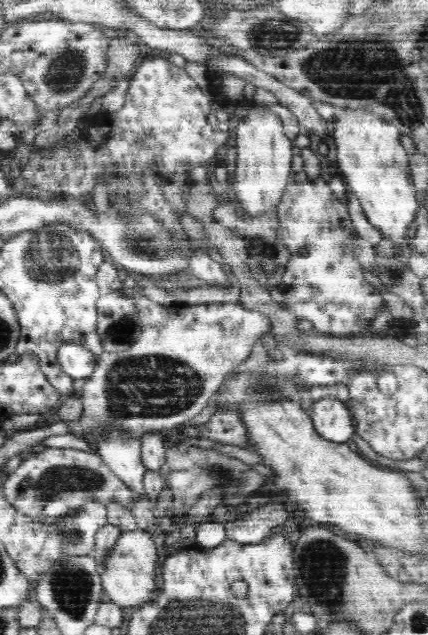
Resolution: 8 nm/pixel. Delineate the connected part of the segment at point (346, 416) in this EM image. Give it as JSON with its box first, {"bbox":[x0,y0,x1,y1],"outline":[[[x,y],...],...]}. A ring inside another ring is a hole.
{"bbox":[310,392,356,443],"outline":[[[333,392],[326,398],[314,402],[312,406],[313,413],[310,417],[312,418],[313,426],[317,433],[319,433],[321,437],[326,438],[327,441],[345,443],[356,433],[354,419],[352,418],[349,408],[345,402],[338,400]]]}

